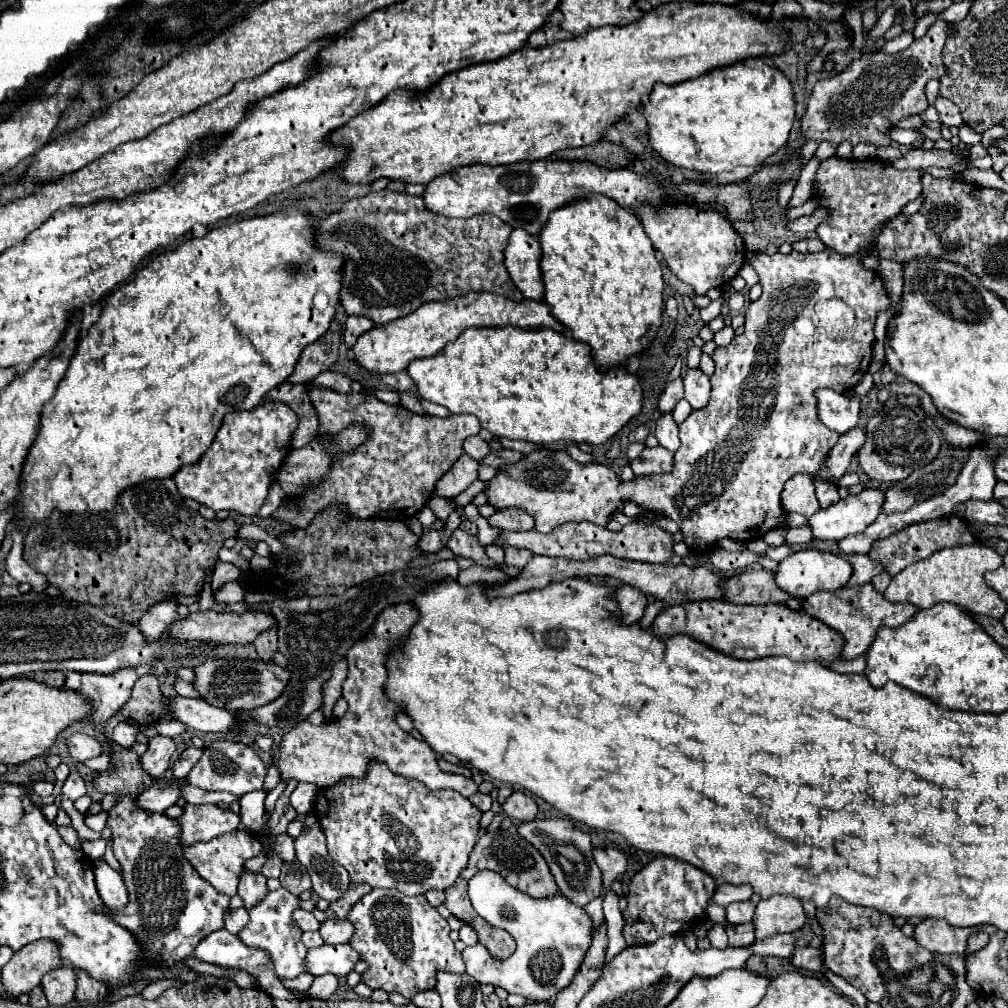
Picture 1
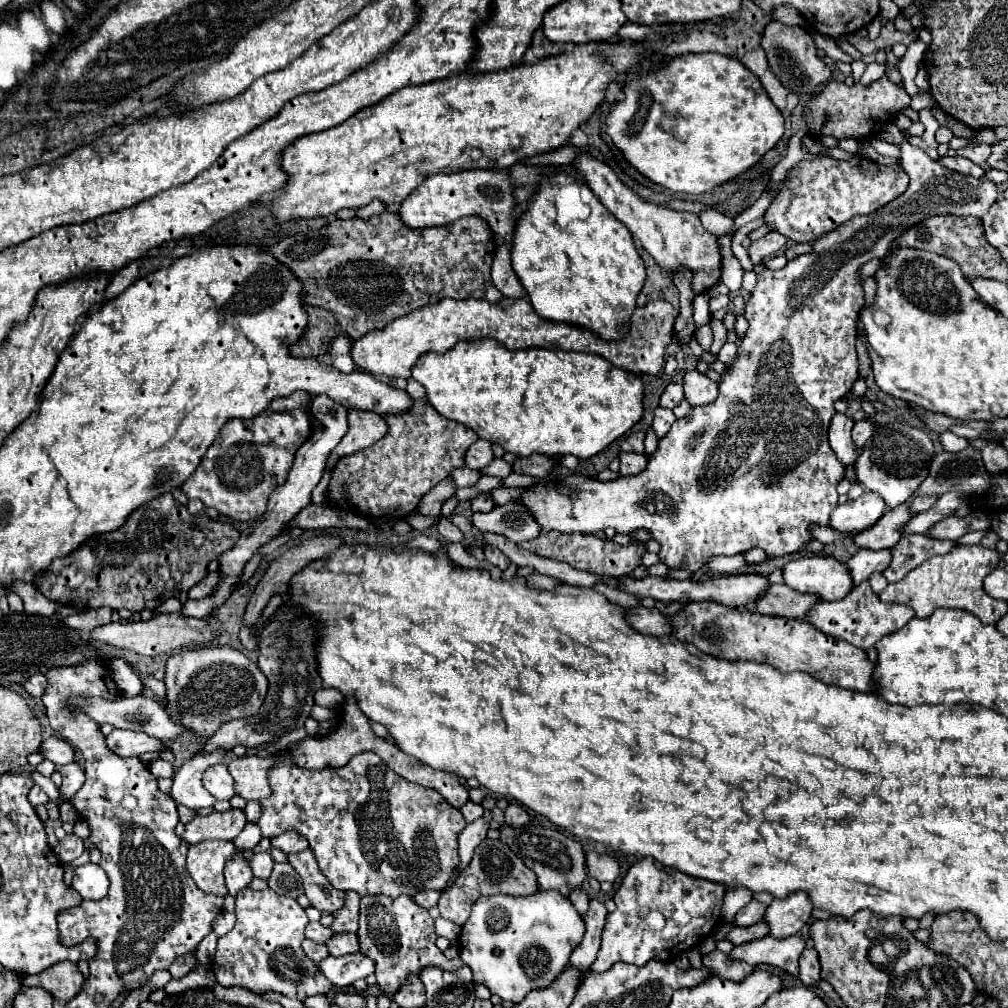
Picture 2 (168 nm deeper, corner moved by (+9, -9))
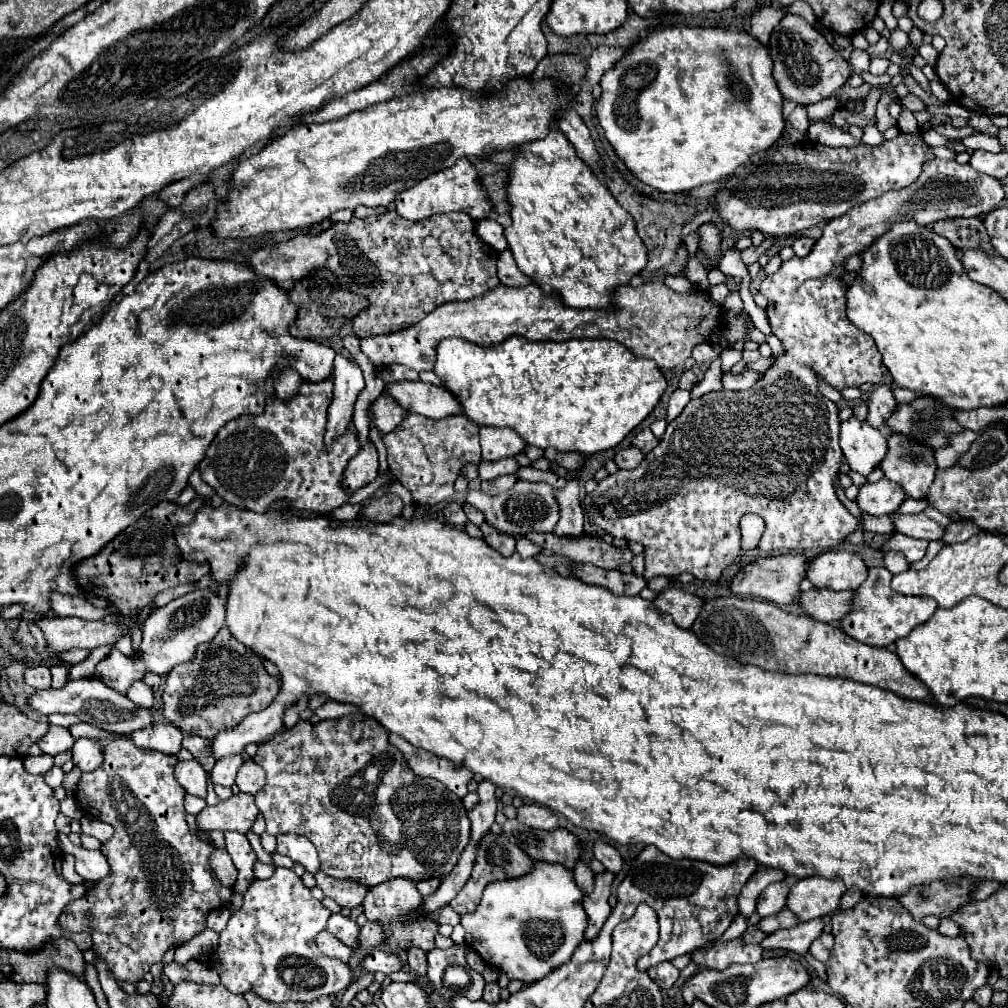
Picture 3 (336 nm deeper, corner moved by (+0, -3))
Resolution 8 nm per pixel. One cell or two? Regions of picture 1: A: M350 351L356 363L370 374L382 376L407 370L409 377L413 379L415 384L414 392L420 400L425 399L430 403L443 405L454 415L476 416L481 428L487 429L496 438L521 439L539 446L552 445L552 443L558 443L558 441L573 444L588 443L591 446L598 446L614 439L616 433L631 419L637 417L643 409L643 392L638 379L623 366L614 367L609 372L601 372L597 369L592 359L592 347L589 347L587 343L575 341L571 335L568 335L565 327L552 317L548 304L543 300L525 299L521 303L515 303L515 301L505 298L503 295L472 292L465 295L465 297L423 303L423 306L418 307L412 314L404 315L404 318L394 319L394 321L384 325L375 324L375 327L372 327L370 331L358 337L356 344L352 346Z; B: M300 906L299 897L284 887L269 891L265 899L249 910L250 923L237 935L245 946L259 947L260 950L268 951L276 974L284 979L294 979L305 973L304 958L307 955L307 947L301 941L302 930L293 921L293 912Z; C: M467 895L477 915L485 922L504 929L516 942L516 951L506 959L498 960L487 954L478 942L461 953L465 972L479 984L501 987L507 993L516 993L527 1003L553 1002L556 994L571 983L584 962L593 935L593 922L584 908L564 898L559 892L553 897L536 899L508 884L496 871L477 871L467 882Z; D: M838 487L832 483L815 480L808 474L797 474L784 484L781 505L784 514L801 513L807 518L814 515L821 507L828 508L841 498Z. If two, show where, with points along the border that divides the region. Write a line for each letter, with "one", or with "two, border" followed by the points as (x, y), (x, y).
A: two, border (565, 333), (549, 327), (506, 325), (466, 328), (435, 354), (413, 360), (407, 369)
B: one
C: one
D: two, border (814, 479), (812, 482), (815, 487), (815, 496), (822, 506)

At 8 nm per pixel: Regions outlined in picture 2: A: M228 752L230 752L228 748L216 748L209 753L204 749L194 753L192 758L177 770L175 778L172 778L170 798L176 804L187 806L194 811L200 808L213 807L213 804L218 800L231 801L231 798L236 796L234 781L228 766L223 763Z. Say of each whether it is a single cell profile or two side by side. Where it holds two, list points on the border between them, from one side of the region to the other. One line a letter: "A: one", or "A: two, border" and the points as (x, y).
A: two, border (222, 763), (211, 765), (202, 774), (201, 779), (202, 785), (216, 800)

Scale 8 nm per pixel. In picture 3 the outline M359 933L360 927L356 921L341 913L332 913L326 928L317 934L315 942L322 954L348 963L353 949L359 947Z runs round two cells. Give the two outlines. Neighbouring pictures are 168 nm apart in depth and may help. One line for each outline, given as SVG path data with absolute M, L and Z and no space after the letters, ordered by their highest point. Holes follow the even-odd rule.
M332 913L329 916L325 930L328 930L330 934L336 936L342 944L349 948L356 949L359 947L358 935L360 927L350 917L343 916L341 913Z
M322 930L322 932L318 933L315 939L316 945L322 954L341 960L344 963L348 963L348 959L350 959L352 955L352 948L345 946L336 938L328 932L328 930Z

